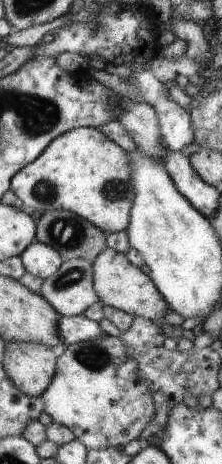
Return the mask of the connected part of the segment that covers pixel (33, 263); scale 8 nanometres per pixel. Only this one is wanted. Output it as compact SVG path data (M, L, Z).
M34 242L29 245L23 253L21 253L21 260L26 272L41 277L45 280L59 269L63 259L53 247L43 245L40 242Z

